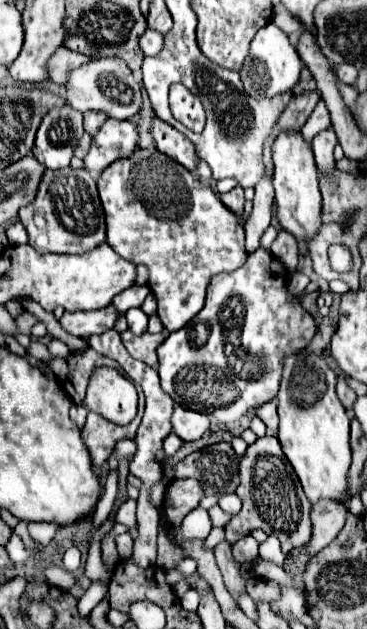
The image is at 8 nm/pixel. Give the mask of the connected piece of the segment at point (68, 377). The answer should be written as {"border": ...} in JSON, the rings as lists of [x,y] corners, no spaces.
{"border":[[[91,347],[85,349],[83,353],[69,353],[67,357],[53,357],[49,359],[47,365],[59,379],[59,385],[67,391],[67,395],[75,403],[83,401],[89,377],[97,367],[121,369],[113,359],[103,357],[97,351],[91,351]]]}

